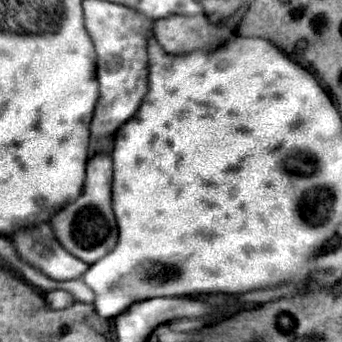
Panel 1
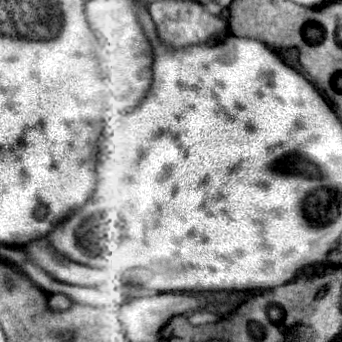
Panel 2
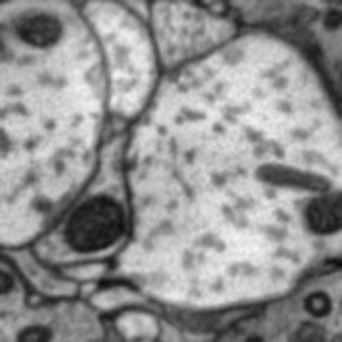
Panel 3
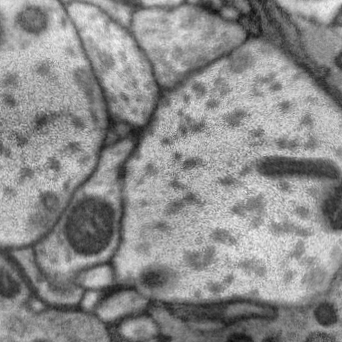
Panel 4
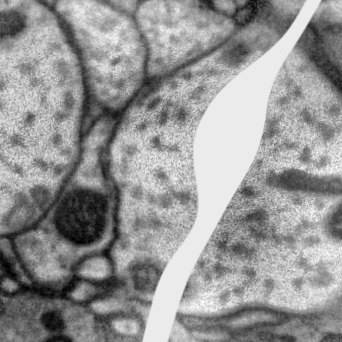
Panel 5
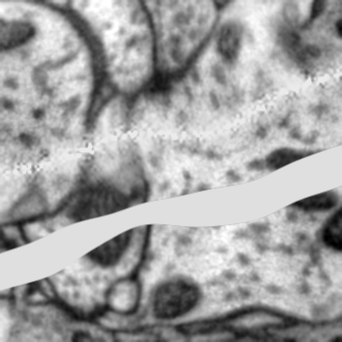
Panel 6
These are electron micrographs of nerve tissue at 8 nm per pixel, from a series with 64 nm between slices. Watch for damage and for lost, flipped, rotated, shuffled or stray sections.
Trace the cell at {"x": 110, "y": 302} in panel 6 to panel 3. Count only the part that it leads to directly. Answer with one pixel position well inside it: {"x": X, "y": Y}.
{"x": 83, "y": 272}

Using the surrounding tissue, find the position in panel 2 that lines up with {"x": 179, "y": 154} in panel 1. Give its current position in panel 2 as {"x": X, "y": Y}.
{"x": 183, "y": 149}

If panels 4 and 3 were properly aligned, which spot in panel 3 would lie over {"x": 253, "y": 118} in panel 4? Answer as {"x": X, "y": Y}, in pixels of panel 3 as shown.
{"x": 257, "y": 120}

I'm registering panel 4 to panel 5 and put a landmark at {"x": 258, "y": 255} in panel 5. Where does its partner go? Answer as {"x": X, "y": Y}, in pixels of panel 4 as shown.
{"x": 256, "y": 247}

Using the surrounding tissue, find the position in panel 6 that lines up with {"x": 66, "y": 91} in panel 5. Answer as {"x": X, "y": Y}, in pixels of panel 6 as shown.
{"x": 75, "y": 84}

